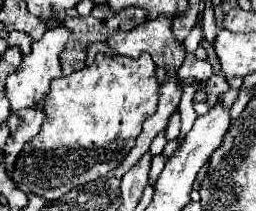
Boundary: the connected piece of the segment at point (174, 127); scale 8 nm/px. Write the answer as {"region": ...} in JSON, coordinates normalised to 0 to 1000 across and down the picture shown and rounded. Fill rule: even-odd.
{"region":[[[676,536],[660,564],[660,592],[652,592],[652,668],[691,659],[699,621],[707,621],[707,564],[699,564],[699,536]]]}

